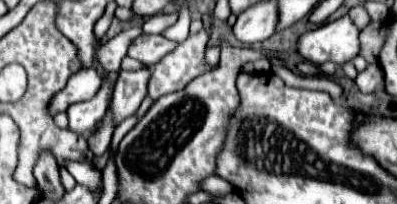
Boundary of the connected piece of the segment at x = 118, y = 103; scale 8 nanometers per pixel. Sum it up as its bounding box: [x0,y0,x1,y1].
[113,69,149,123]

